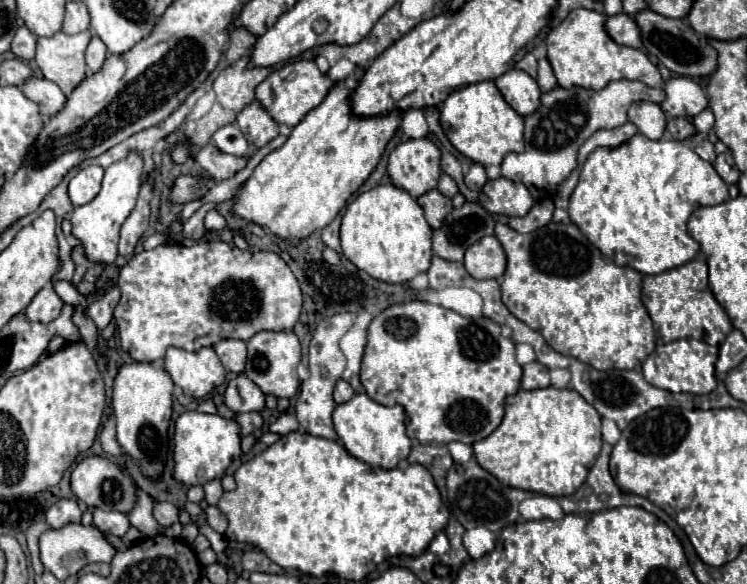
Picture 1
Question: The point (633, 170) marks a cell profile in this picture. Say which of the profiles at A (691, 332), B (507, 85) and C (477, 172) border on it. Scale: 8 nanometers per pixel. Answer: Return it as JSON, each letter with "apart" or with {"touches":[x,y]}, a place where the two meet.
{"A":{"touches":[671,268]},"B":"apart","C":"apart"}

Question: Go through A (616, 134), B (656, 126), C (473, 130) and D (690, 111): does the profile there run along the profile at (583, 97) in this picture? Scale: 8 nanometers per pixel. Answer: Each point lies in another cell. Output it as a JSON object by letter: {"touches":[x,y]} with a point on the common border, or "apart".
{"A":{"touches":[592,134]},"B":{"touches":[640,100]},"C":{"touches":[523,143]},"D":{"touches":[663,95]}}

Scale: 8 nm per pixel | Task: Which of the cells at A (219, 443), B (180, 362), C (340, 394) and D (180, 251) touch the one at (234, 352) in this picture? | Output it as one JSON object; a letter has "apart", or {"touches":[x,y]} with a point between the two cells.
{"A":"apart","B":{"touches":[219,359]},"C":"apart","D":{"touches":[228,338]}}

